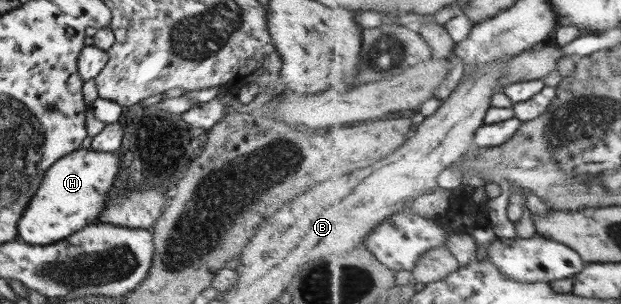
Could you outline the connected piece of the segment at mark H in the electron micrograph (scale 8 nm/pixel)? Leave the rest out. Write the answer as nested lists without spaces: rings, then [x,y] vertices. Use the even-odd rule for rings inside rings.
[[[79,148],[58,158],[45,171],[41,186],[17,222],[17,240],[33,246],[47,246],[93,225],[103,209],[106,194],[114,188],[117,174],[118,152]]]

